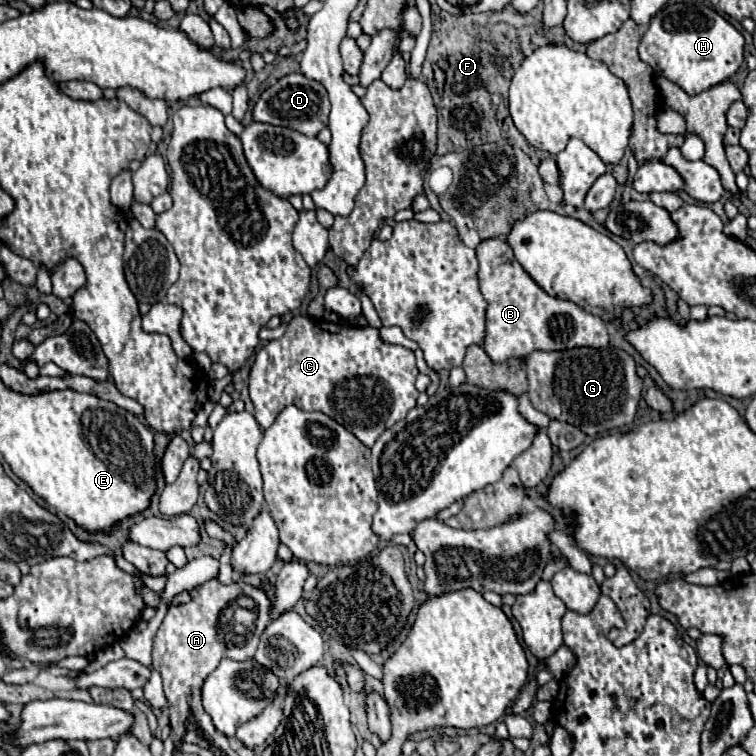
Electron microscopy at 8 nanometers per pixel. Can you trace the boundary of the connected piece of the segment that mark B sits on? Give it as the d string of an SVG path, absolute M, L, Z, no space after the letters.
M486 239L476 247L480 269L480 291L488 301L484 349L492 361L502 363L510 357L528 357L532 351L562 351L572 347L606 347L606 323L576 303L548 295L514 259L510 245L502 239Z

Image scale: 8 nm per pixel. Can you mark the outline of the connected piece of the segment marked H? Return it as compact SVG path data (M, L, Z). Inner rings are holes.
M670 3L660 9L640 41L640 59L680 85L688 95L730 79L744 61L744 37L722 15L704 3Z

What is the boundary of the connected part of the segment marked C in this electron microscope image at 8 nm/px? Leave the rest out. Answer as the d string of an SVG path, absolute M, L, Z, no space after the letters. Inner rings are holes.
M298 315L288 323L286 333L280 339L270 341L256 355L250 371L250 399L254 403L254 417L262 429L268 429L286 405L298 403L298 407L304 411L326 413L328 417L342 423L348 431L352 431L366 447L372 447L388 427L402 421L408 411L416 407L416 377L418 367L414 353L400 345L384 343L378 335L378 329L328 323L308 315Z

